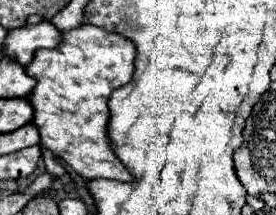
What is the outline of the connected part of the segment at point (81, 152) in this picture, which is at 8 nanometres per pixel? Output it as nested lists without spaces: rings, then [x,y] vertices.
[[[80,26],[70,32],[66,32],[66,40],[56,50],[38,50],[34,60],[26,66],[28,74],[38,80],[34,86],[30,100],[34,102],[34,124],[40,128],[40,144],[48,150],[52,150],[60,160],[68,162],[80,176],[86,180],[106,178],[106,180],[134,180],[130,170],[114,156],[114,148],[110,144],[108,136],[108,122],[110,122],[110,110],[108,110],[108,98],[110,94],[128,84],[134,74],[134,58],[136,58],[136,46],[126,36],[120,36],[118,32],[108,32],[98,26]]]

